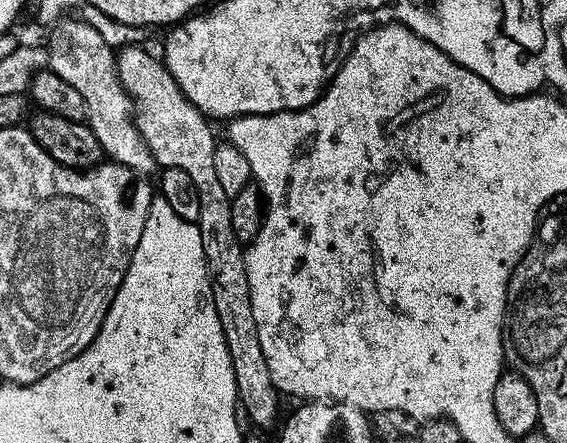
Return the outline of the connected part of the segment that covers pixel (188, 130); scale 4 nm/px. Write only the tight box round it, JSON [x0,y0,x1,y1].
[116,45,282,426]

